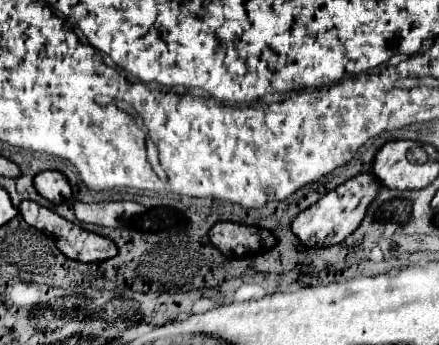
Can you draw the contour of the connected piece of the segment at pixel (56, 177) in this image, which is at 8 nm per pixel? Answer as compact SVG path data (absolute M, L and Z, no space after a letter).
M42 171L34 177L36 191L52 203L62 203L72 197L68 179L60 171Z

